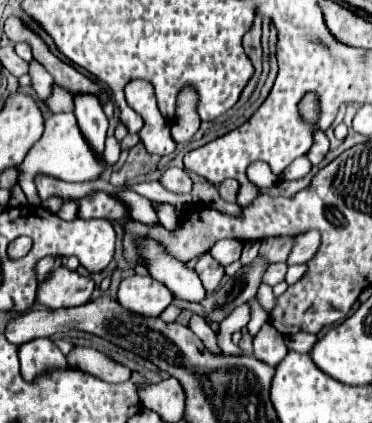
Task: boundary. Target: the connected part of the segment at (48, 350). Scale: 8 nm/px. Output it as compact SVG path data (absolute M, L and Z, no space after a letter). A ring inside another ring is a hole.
M36 339L32 343L24 343L18 347L18 357L22 365L22 377L26 381L34 381L38 375L50 371L52 367L68 367L62 351L44 339Z

